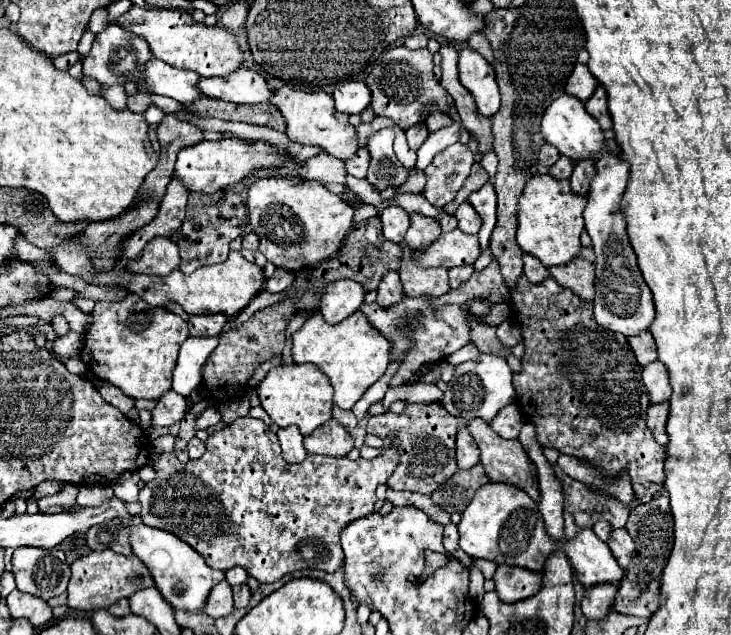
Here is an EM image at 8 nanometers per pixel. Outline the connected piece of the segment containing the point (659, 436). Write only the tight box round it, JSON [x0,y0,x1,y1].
[648,402,668,446]

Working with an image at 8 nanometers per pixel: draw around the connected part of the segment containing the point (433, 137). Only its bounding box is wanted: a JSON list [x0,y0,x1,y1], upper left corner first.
[416,122,459,170]

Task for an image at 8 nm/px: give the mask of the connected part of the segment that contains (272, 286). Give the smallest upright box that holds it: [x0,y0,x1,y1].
[266,268,294,292]

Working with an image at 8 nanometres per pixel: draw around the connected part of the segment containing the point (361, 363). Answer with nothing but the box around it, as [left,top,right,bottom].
[292,310,392,410]

